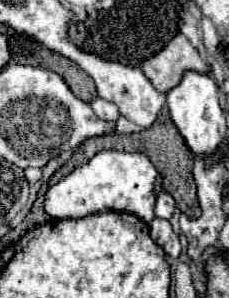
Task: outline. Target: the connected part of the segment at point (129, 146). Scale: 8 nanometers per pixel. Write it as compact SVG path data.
M163 107L163 111L159 113L157 121L149 127L149 129L143 129L139 135L133 133L133 135L103 135L103 137L95 137L95 149L97 151L103 151L103 149L119 149L119 151L137 151L137 153L145 153L151 163L155 165L155 169L159 171L161 175L161 183L163 183L163 189L177 201L177 207L187 215L187 217L193 217L197 215L201 209L199 209L199 201L197 201L197 193L195 193L195 181L193 181L193 161L195 161L195 155L191 153L191 149L187 147L185 139L181 137L179 129L175 127L175 123L171 121L169 117L169 111L167 107Z

